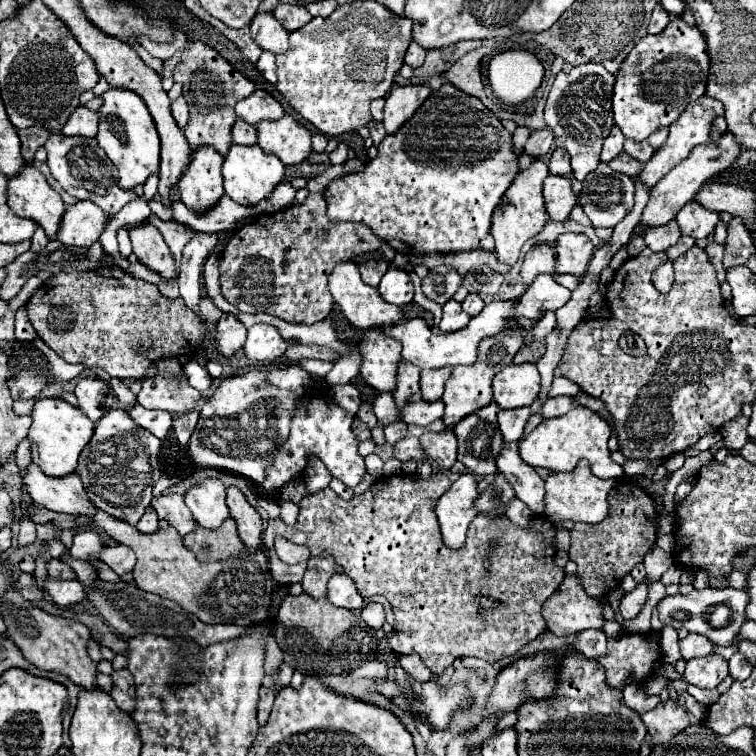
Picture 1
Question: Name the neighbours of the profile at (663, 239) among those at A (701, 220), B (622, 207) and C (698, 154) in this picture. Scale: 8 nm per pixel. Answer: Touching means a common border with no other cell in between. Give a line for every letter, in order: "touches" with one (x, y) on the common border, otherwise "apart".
A: touches (678, 226)
B: apart
C: touches (662, 224)

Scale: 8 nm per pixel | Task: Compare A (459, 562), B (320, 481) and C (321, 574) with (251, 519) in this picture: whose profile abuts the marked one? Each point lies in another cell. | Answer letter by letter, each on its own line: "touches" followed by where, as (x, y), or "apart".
A: touches (261, 536)
B: apart
C: apart

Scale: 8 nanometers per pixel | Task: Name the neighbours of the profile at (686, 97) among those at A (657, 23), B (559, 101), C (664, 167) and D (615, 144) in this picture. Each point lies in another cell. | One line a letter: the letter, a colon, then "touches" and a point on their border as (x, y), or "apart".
A: touches (662, 29)
B: touches (611, 102)
C: touches (684, 109)
D: touches (620, 131)

